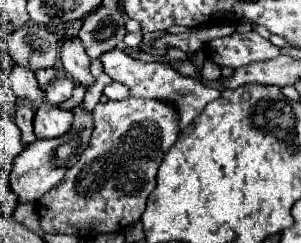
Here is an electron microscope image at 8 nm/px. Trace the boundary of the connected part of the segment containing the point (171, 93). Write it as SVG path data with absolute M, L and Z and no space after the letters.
M118 48L108 52L108 54L102 54L100 62L104 64L104 70L108 72L108 76L112 80L118 80L124 86L128 86L130 96L160 100L160 102L168 102L170 106L174 106L174 110L176 110L176 114L180 118L180 130L186 130L194 122L194 118L204 112L204 106L220 96L220 90L210 88L210 86L206 86L206 84L202 84L202 82L198 82L198 80L194 80L190 76L178 74L178 70L174 70L170 64L142 62L142 60L130 58L126 52L122 52Z

